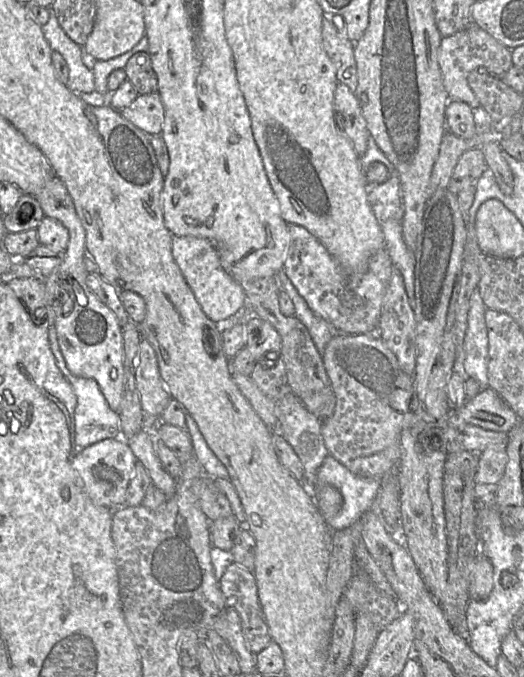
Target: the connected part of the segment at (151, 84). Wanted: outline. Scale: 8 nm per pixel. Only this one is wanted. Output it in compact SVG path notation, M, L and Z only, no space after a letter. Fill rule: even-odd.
M148 52L134 54L124 67L126 79L134 86L139 95L158 92L157 76L152 68Z

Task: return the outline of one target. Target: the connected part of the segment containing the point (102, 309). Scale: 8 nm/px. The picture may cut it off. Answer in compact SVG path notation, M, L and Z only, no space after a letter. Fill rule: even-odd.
M58 267L43 281L47 291L47 303L53 306L55 311L54 327L62 356L69 371L80 377L93 379L97 382L109 407L119 413L120 404L124 390L124 347L122 327L113 311L104 304L89 288L82 283L78 283L83 288L83 294L87 298L87 304L81 306L77 297L72 291L72 287L63 283L62 275ZM55 290L58 298L62 293L68 293L73 302L72 310L63 313L59 301L51 300L51 291Z

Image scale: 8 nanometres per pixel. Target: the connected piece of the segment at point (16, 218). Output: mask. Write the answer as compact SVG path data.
M22 193L13 210L3 216L3 224L8 233L18 233L36 229L44 217L35 196Z

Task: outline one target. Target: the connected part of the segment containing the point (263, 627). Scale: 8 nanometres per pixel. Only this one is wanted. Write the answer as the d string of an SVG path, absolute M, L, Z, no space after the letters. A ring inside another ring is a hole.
M233 561L225 562L219 585L226 604L239 615L242 632L249 650L256 655L272 639L260 606L253 572Z

